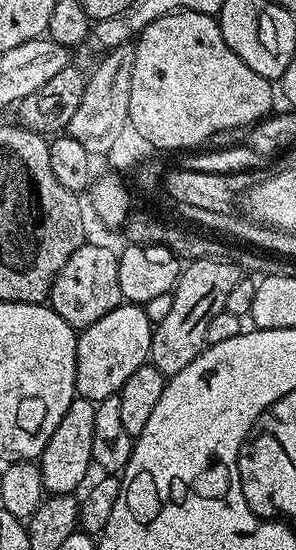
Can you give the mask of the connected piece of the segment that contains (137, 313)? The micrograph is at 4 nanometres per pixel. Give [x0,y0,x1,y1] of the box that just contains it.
[76,301,152,404]

